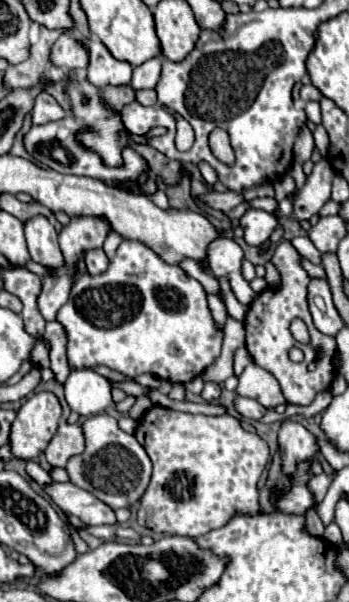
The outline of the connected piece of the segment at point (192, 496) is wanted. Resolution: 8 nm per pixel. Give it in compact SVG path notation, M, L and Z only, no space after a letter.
M153 406L135 436L153 462L151 484L137 514L141 526L157 534L199 538L221 528L235 512L259 512L257 480L269 460L269 448L257 446L257 434L245 432L233 416L183 414Z

